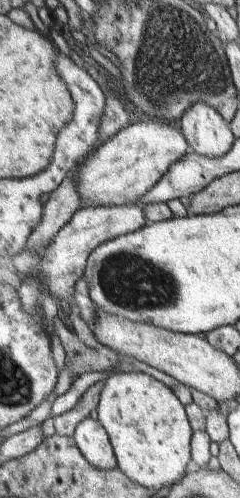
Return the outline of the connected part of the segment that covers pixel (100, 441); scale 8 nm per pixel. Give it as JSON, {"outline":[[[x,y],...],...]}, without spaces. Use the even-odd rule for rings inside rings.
{"outline":[[[84,419],[76,429],[75,439],[88,461],[98,469],[120,468],[109,432],[99,419]]]}

